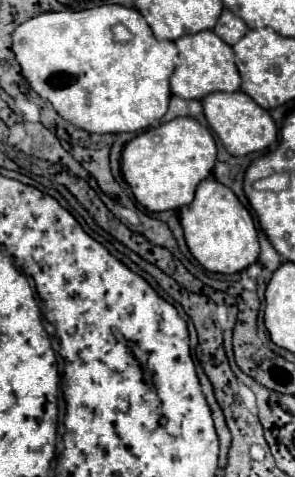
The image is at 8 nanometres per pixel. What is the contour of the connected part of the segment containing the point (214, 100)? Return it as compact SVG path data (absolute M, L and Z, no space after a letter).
M244 91L210 93L202 99L202 105L208 125L220 137L230 155L248 155L254 151L262 151L276 141L276 125L270 113L258 107L258 103L254 103L254 99L250 99L250 95L246 95Z

